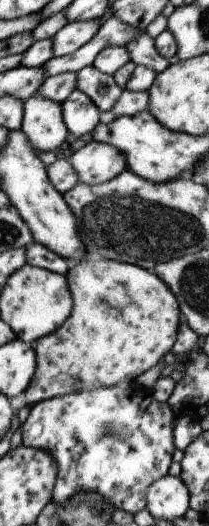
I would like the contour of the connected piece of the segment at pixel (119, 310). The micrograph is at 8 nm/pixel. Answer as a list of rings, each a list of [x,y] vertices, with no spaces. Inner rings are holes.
[[[93,257],[91,260],[82,259],[75,267],[68,269],[65,279],[69,281],[73,309],[55,333],[33,343],[35,372],[23,391],[25,405],[33,406],[57,395],[110,387],[119,382],[134,383],[139,375],[155,366],[171,350],[177,337],[177,327],[182,318],[177,297],[154,272],[130,265],[129,262]]]

